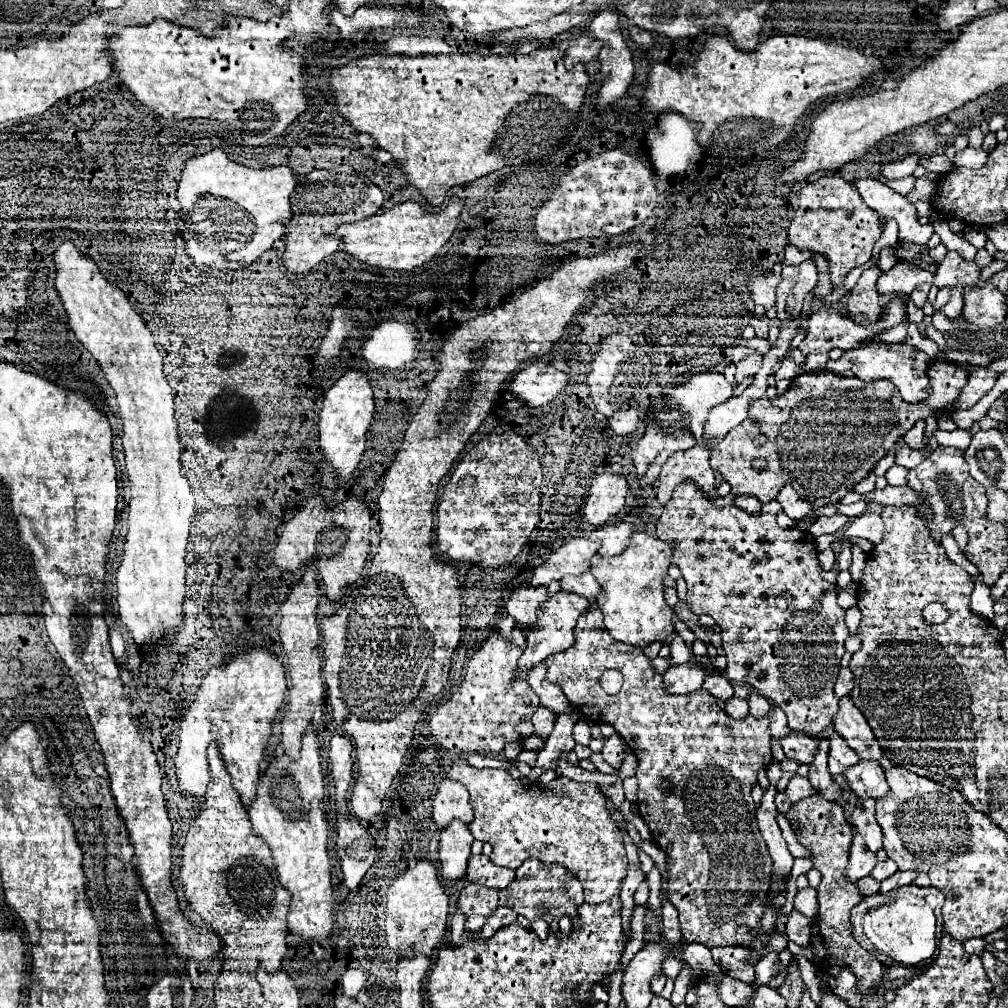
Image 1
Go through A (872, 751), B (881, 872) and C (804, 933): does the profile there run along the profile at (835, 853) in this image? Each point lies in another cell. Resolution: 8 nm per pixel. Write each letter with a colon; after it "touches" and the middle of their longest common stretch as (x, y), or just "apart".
A: apart
B: apart
C: touches (811, 931)

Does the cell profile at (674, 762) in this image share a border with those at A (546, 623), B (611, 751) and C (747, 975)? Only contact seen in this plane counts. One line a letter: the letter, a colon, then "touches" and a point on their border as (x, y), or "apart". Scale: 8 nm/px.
A: touches (573, 634)
B: touches (621, 738)
C: touches (733, 945)

